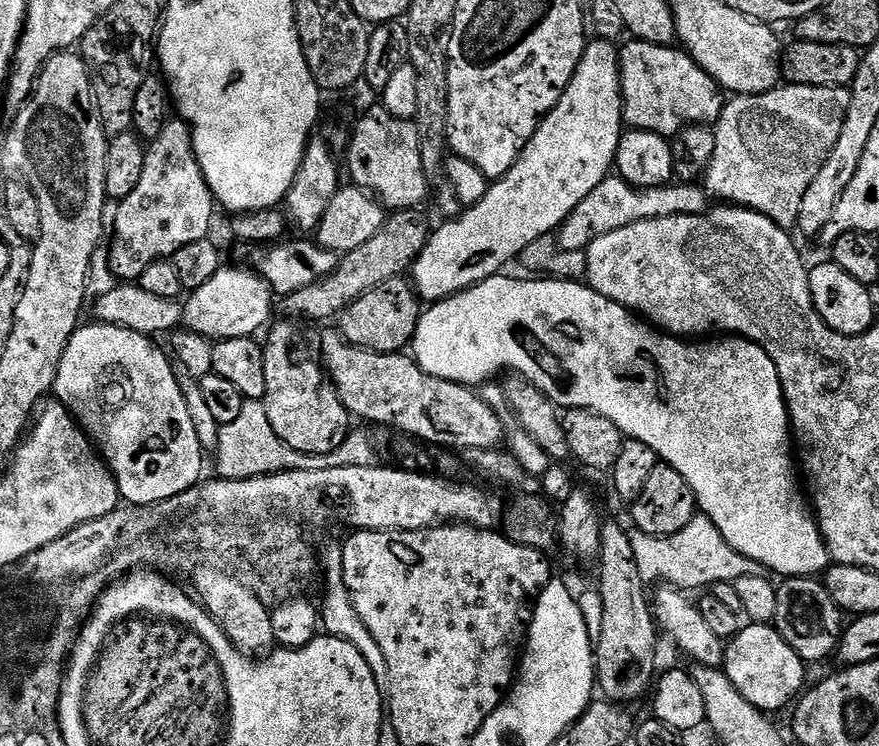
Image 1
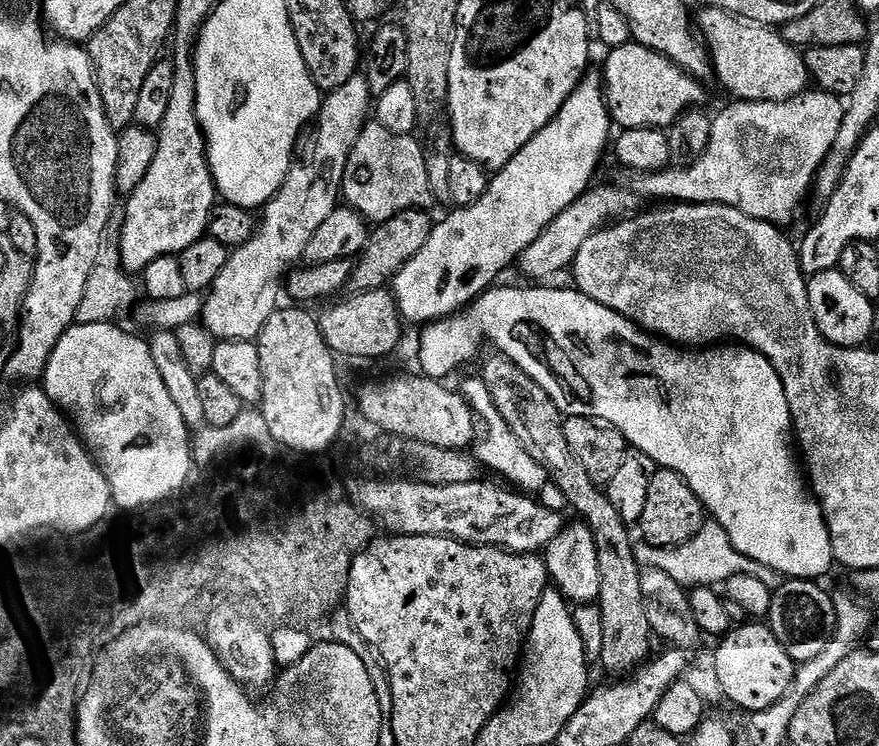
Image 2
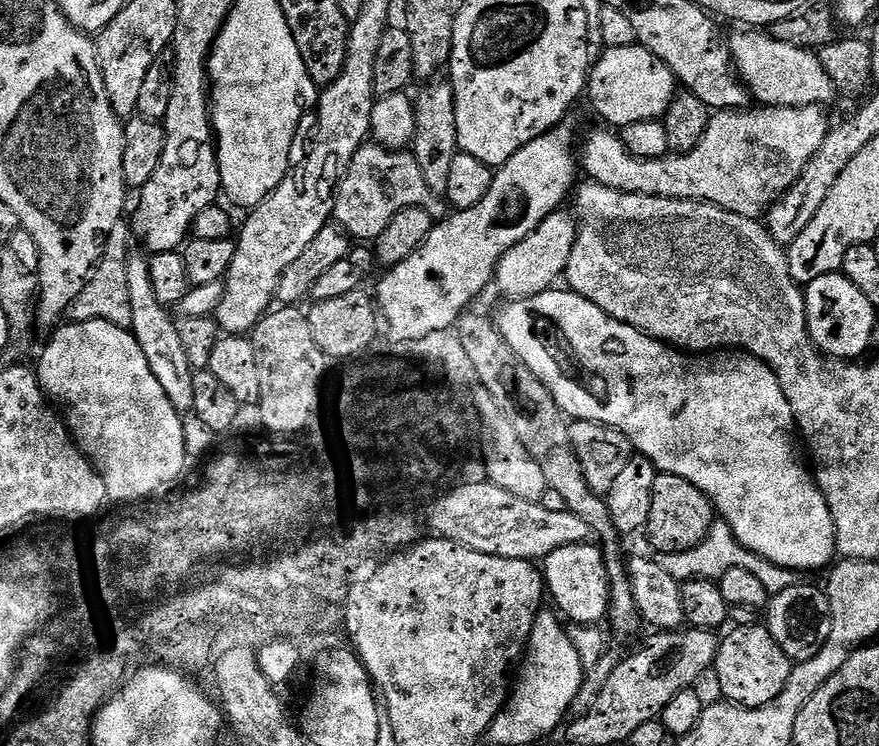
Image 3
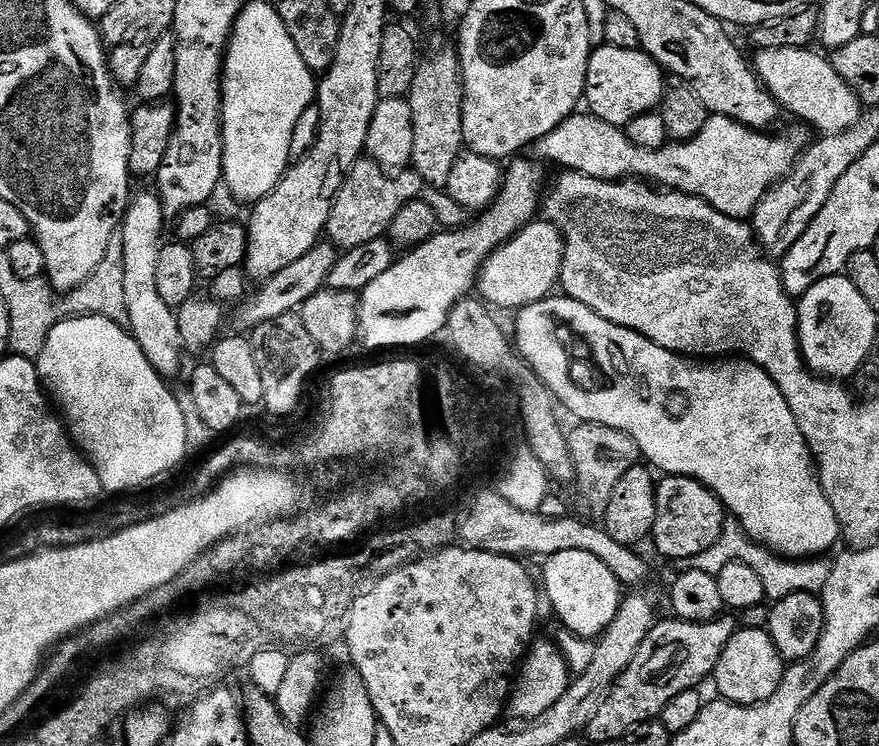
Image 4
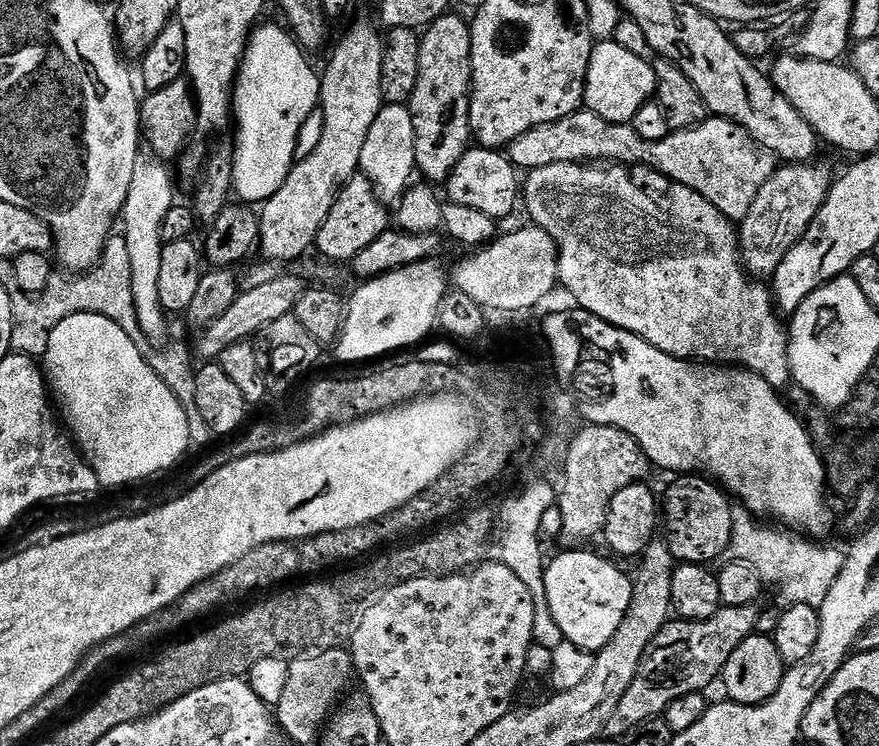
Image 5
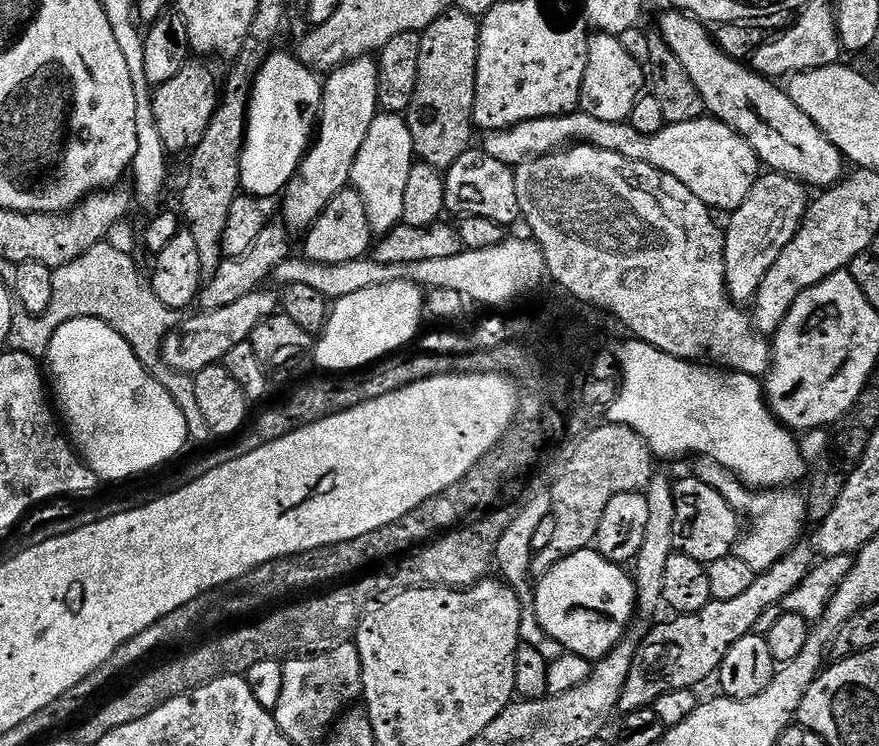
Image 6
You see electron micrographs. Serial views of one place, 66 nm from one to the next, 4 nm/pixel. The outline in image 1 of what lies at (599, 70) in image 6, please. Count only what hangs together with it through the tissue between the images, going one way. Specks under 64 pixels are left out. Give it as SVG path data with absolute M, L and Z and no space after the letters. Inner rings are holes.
M635 38L629 41L625 48L619 49L620 93L624 99L624 122L629 129L641 128L671 138L689 124L719 120L726 93L687 52Z

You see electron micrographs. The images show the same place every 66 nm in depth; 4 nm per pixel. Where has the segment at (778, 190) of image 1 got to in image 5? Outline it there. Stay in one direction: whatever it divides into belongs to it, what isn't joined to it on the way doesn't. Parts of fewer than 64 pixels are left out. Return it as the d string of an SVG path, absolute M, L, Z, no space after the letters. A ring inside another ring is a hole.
M581 110L572 112L566 118L562 118L553 124L543 124L534 130L526 130L512 144L507 145L506 155L517 169L531 170L542 166L554 166L562 162L582 164L585 162L607 162L609 164L642 164L645 168L653 168L667 176L673 184L681 184L706 198L710 206L714 206L724 216L733 222L743 220L750 210L754 198L758 198L758 190L778 167L778 161L772 153L760 147L760 143L751 136L742 126L738 126L729 120L709 118L693 128L684 128L680 132L669 131L666 138L661 140L647 140L638 138L638 134L632 129L631 124L615 124L606 122L606 118L598 118L598 114Z

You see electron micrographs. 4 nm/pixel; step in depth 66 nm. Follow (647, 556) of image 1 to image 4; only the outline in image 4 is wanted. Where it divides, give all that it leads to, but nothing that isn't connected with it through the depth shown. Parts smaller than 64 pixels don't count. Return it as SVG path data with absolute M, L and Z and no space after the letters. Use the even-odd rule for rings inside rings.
M727 517L720 532L718 542L704 550L702 554L684 562L685 567L701 570L704 574L716 577L722 572L723 567L732 562L742 562L754 570L754 574L761 578L765 597L772 602L788 597L790 593L810 593L817 595L821 593L829 577L831 565L822 558L810 558L807 560L795 560L779 556L770 551L755 540L751 540L744 532L744 528L732 517Z

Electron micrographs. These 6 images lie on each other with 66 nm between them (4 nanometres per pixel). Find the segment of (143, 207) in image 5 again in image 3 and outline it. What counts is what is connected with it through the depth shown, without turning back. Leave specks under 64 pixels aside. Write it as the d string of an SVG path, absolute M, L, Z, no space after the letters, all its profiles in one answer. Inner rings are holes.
M129 255L126 266L126 282L130 286L130 314L132 315L131 334L142 346L142 354L146 354L146 362L150 362L150 371L154 378L166 390L166 398L181 414L191 413L194 406L194 370L186 353L182 350L182 342L178 338L178 326L173 313L154 294L154 285L150 282L148 269L149 257Z

